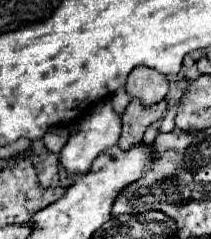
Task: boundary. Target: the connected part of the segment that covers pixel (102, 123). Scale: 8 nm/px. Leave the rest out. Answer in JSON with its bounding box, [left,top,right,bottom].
[59,103,121,173]

